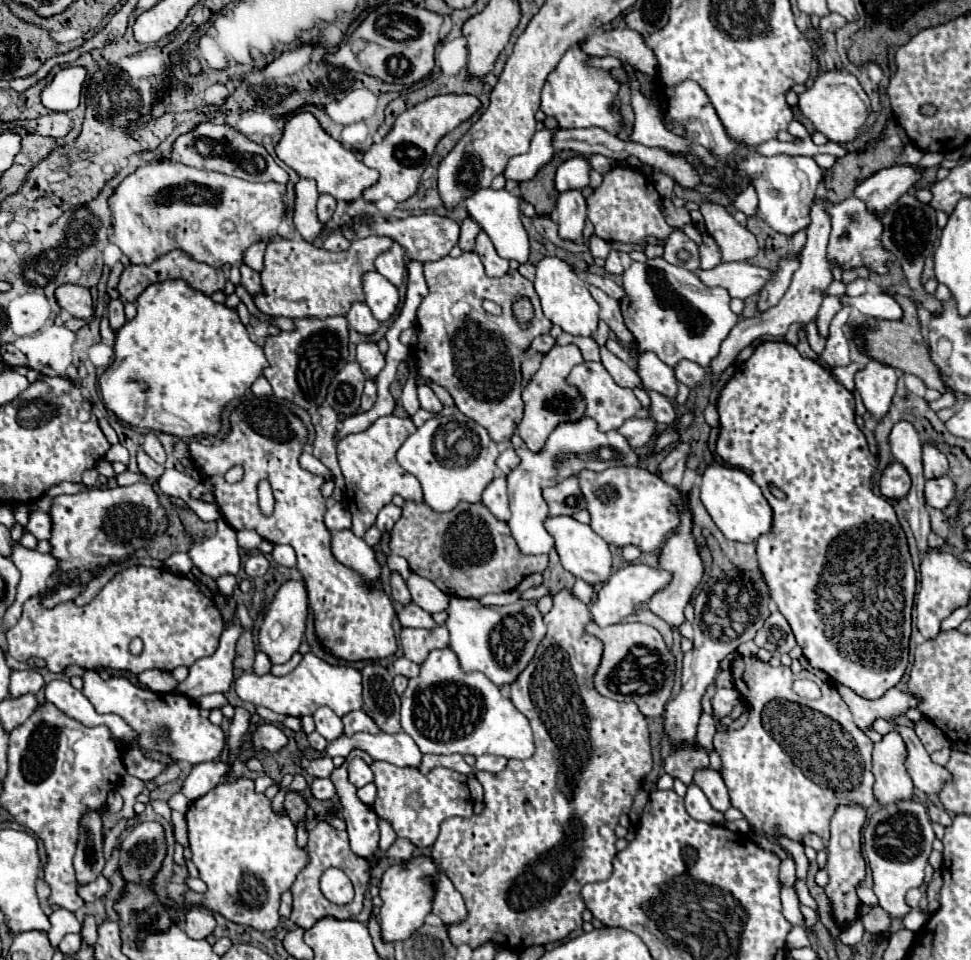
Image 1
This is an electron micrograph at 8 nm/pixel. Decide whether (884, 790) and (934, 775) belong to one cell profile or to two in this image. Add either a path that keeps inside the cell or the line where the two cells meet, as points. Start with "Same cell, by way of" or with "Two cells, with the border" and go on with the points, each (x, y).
Two cells, with the border (883, 735), (888, 734), (891, 730), (901, 733), (906, 746), (906, 769), (909, 772), (909, 776), (913, 779), (916, 792)

